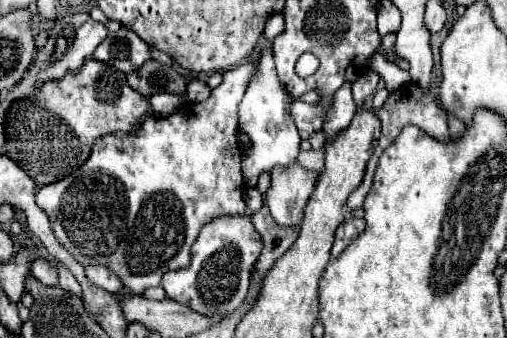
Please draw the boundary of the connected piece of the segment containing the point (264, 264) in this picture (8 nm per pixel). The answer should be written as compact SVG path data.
M266 205L260 211L256 211L252 217L254 217L254 227L264 241L264 249L262 249L262 255L258 257L254 271L260 275L266 275L274 265L274 261L282 257L282 253L294 243L298 235L298 227L278 227L270 217L270 211Z

